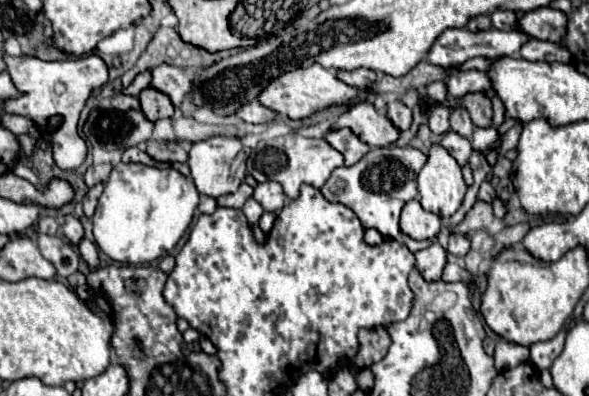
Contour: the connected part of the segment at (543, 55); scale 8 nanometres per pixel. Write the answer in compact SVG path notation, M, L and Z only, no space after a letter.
M530 39L522 51L520 51L522 59L528 61L546 61L546 63L570 63L572 61L572 53L562 47L562 43L550 43L550 41L542 41L542 39Z

